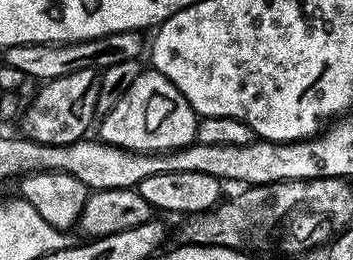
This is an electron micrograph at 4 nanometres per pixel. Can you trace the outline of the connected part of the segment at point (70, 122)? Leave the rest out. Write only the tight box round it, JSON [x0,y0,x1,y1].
[22,69,101,145]

